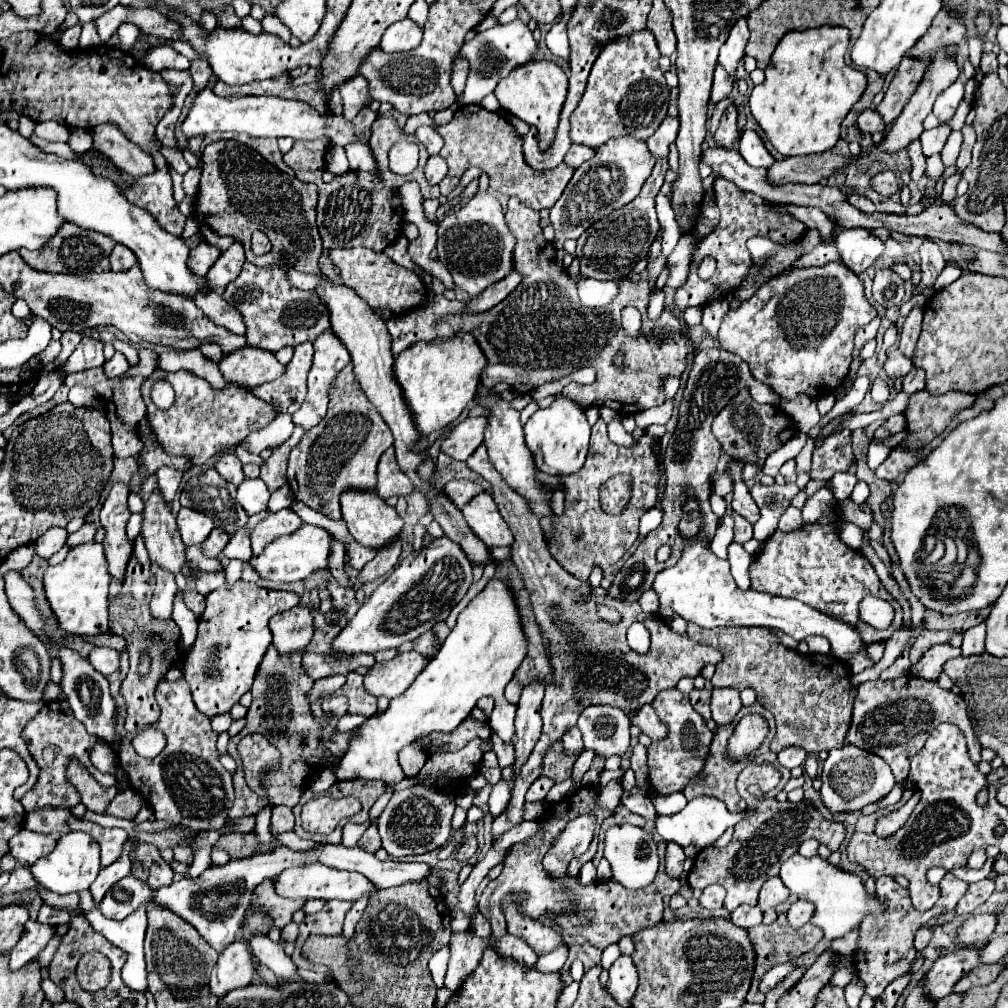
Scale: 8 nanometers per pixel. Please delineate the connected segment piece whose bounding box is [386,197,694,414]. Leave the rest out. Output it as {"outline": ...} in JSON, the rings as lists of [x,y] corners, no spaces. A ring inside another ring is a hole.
{"outline":[[[516,197],[509,199],[506,224],[508,224],[512,236],[516,238],[514,270],[518,274],[522,274],[522,282],[520,282],[520,286],[516,286],[514,292],[510,292],[510,296],[506,296],[504,302],[500,302],[498,306],[494,306],[488,312],[466,314],[464,303],[457,299],[447,300],[443,295],[435,295],[428,308],[412,310],[404,313],[404,316],[396,316],[386,322],[388,332],[392,334],[392,352],[400,354],[402,350],[406,350],[408,346],[412,346],[418,340],[432,340],[436,336],[450,338],[456,332],[470,332],[488,358],[488,366],[482,374],[482,378],[484,378],[482,384],[486,388],[492,388],[498,382],[506,382],[514,392],[522,394],[522,392],[530,392],[546,382],[564,378],[578,368],[592,366],[596,370],[596,382],[594,382],[594,386],[582,386],[582,400],[586,406],[608,406],[620,414],[636,414],[646,408],[664,404],[660,380],[668,374],[680,376],[686,370],[686,358],[694,352],[694,348],[688,342],[688,334],[686,334],[688,328],[686,326],[682,328],[682,322],[672,314],[670,308],[664,308],[662,316],[656,322],[652,322],[648,318],[648,314],[646,314],[648,282],[646,280],[632,282],[630,278],[626,278],[620,286],[620,294],[614,298],[612,304],[608,304],[604,308],[606,312],[586,312],[586,308],[580,306],[574,278],[556,266],[556,248],[552,246],[552,242],[544,240],[542,228],[538,226],[538,222],[540,222],[540,216],[536,210],[528,208]],[[624,306],[636,306],[644,316],[644,334],[640,336],[640,340],[628,340],[628,336],[624,336],[624,332],[620,328],[620,310]],[[616,354],[624,356],[624,360],[622,360],[624,368],[614,364]]]}

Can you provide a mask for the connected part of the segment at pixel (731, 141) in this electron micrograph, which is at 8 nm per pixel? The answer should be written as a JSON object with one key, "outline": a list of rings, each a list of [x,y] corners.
{"outline":[[[728,106],[724,116],[722,116],[720,128],[714,134],[714,142],[716,142],[716,146],[738,152],[740,136],[742,136],[742,132],[738,128],[738,110],[736,110],[736,106]]]}

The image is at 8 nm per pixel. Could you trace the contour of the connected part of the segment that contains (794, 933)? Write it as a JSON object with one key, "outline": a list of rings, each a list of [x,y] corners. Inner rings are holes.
{"outline":[[[790,899],[789,903],[784,902],[776,906],[777,920],[774,924],[758,924],[754,928],[748,930],[748,934],[752,936],[752,942],[756,942],[756,972],[754,972],[754,978],[752,978],[752,986],[750,986],[750,992],[746,996],[748,1002],[764,1002],[764,994],[758,990],[758,984],[762,980],[762,976],[776,964],[780,962],[788,962],[788,960],[794,960],[798,956],[802,956],[804,952],[810,952],[818,942],[820,942],[820,930],[818,928],[812,928],[810,924],[804,924],[802,928],[794,930],[788,926],[788,920],[786,920],[787,911],[790,908],[791,902],[794,900]]]}

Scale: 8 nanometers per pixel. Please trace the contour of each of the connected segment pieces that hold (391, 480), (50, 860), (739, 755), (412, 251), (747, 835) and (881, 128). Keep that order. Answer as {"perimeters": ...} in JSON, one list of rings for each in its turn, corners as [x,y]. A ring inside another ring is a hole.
{"perimeters":[[[[388,448],[382,454],[380,464],[378,464],[378,484],[376,484],[378,496],[388,500],[390,496],[406,496],[412,490],[414,490],[412,482],[404,476],[404,472],[400,470],[400,466],[396,462],[394,448]]],[[[72,832],[72,834],[62,836],[56,848],[42,860],[36,860],[28,870],[32,872],[34,880],[50,892],[56,892],[56,894],[82,892],[92,886],[92,882],[96,880],[100,872],[100,848],[96,840],[92,840],[92,836],[84,832]]],[[[746,714],[734,728],[734,734],[728,740],[726,756],[730,760],[744,760],[754,750],[760,748],[764,738],[768,736],[768,722],[760,714]]],[[[422,218],[420,236],[408,244],[408,254],[422,270],[438,276],[446,288],[454,288],[454,280],[452,280],[450,272],[438,260],[430,260],[430,252],[436,246],[436,230],[438,230],[436,224]]],[[[776,798],[760,802],[756,808],[748,808],[750,814],[734,826],[734,838],[724,848],[704,848],[696,856],[696,864],[688,874],[688,884],[692,888],[706,888],[710,884],[720,884],[726,888],[724,908],[728,912],[736,910],[742,904],[756,904],[760,886],[780,874],[782,860],[788,860],[792,854],[798,854],[798,848],[804,840],[816,838],[826,844],[830,850],[838,850],[846,838],[846,826],[838,820],[826,820],[816,806],[808,800],[802,802],[778,802]]],[[[874,108],[864,110],[864,112],[858,116],[858,126],[860,126],[862,132],[868,132],[868,134],[874,134],[874,132],[886,134],[886,132],[888,132],[886,122],[882,120],[882,116],[880,116]]]]}

